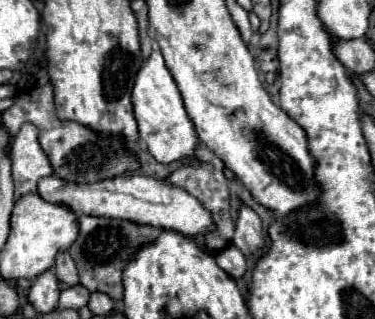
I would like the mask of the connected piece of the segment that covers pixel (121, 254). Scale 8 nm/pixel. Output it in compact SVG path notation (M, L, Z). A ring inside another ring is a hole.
M77 215L79 235L69 247L69 253L79 271L79 283L89 291L105 291L115 303L123 301L123 283L121 271L131 259L133 251L143 243L155 239L163 229L155 227L137 227L135 223L125 223L121 219L97 219L89 215Z

